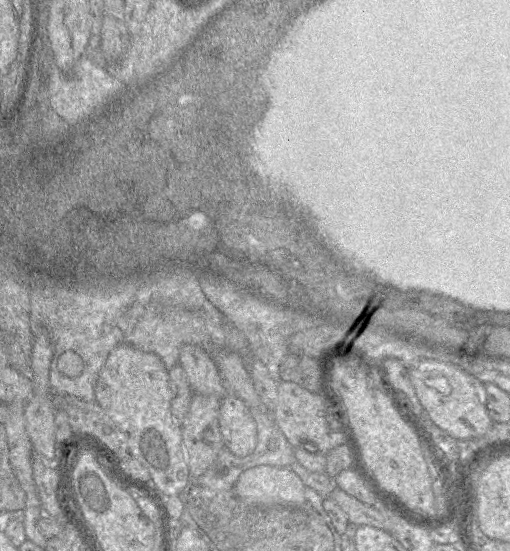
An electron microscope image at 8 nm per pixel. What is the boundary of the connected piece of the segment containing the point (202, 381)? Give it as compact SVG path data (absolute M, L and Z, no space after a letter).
M183 345L179 353L179 365L183 368L193 393L221 399L226 394L214 360L201 347Z

